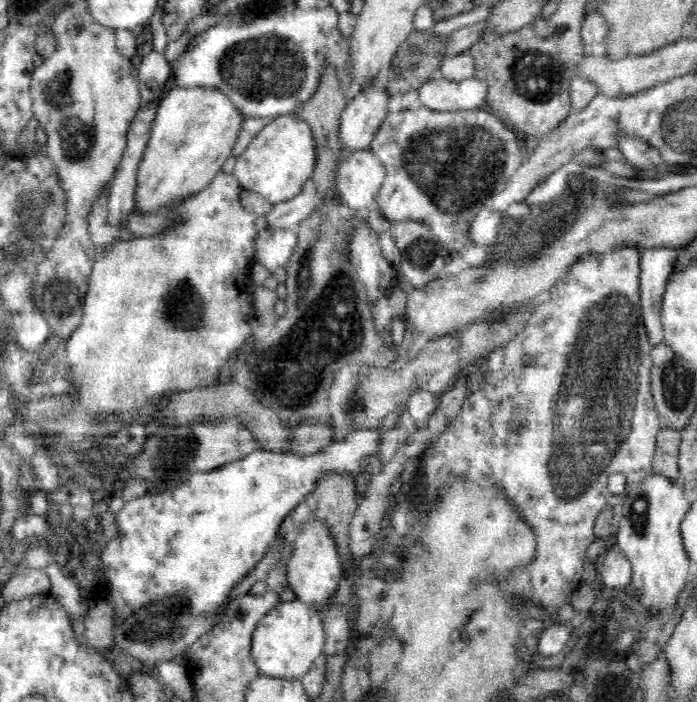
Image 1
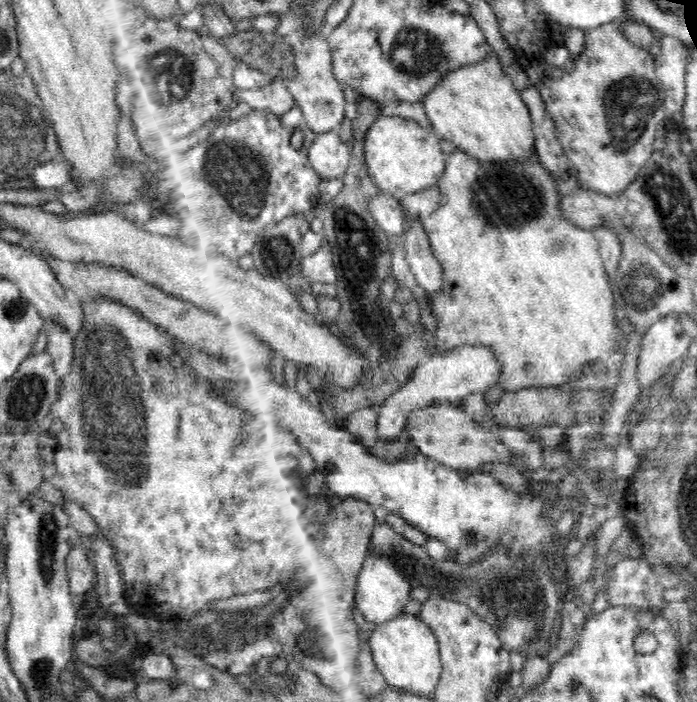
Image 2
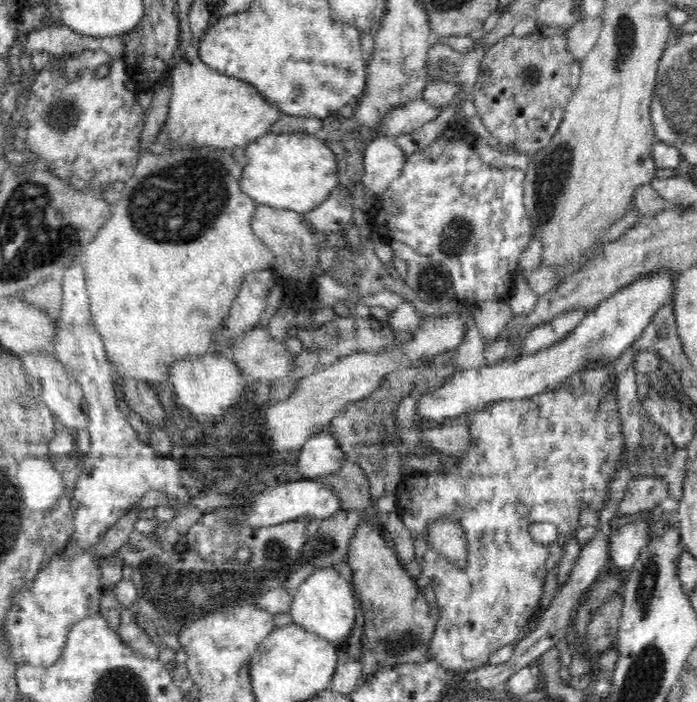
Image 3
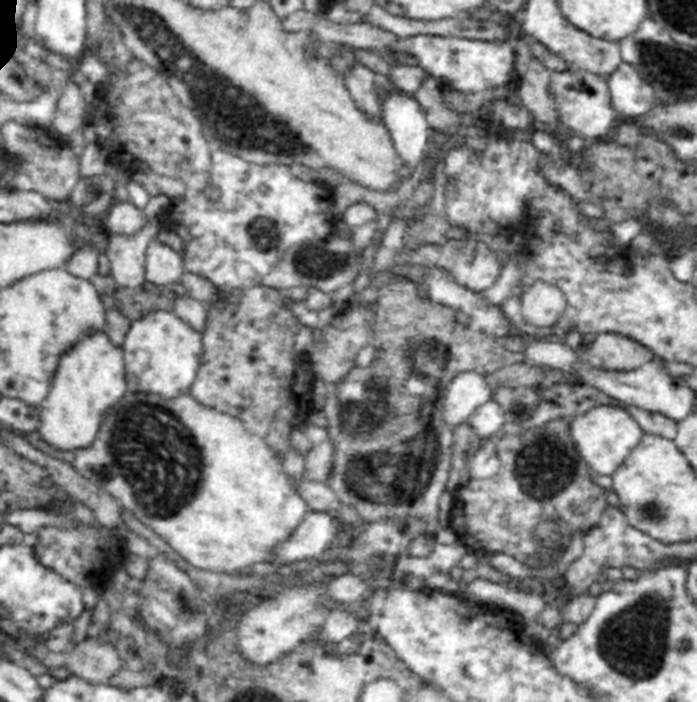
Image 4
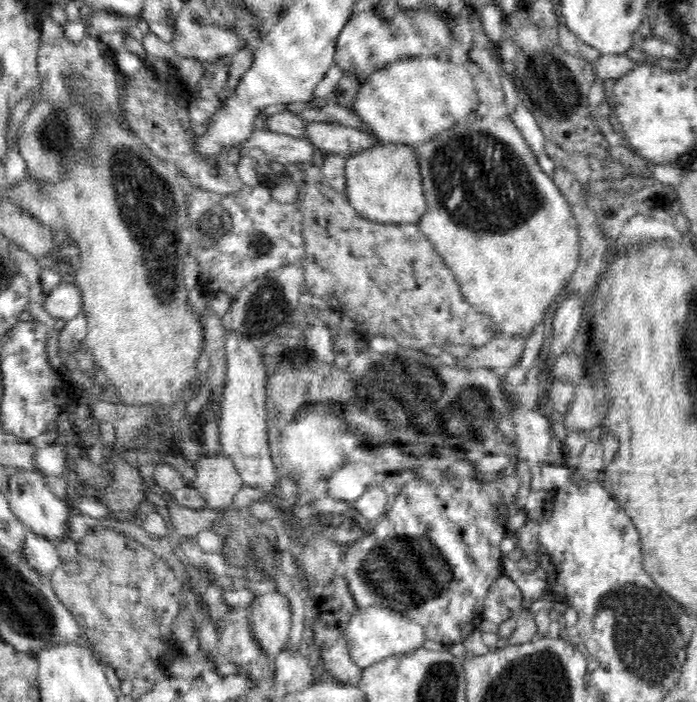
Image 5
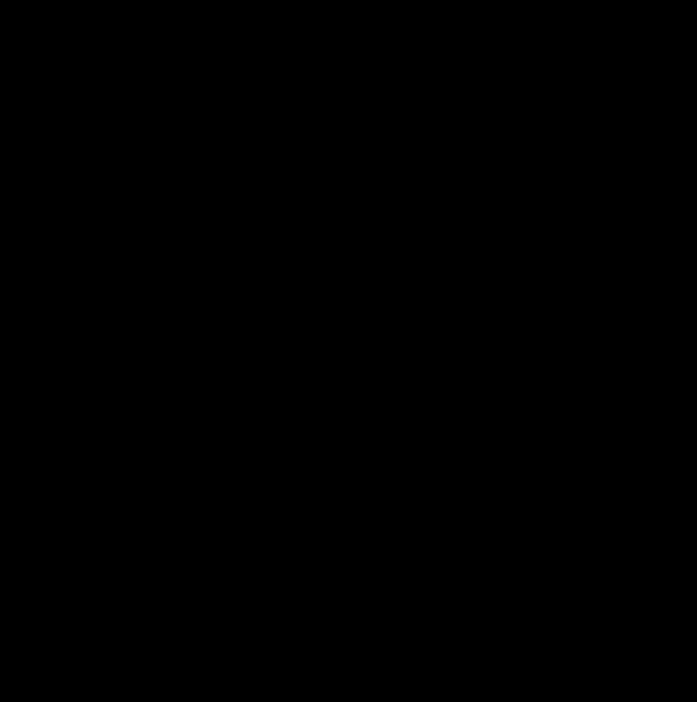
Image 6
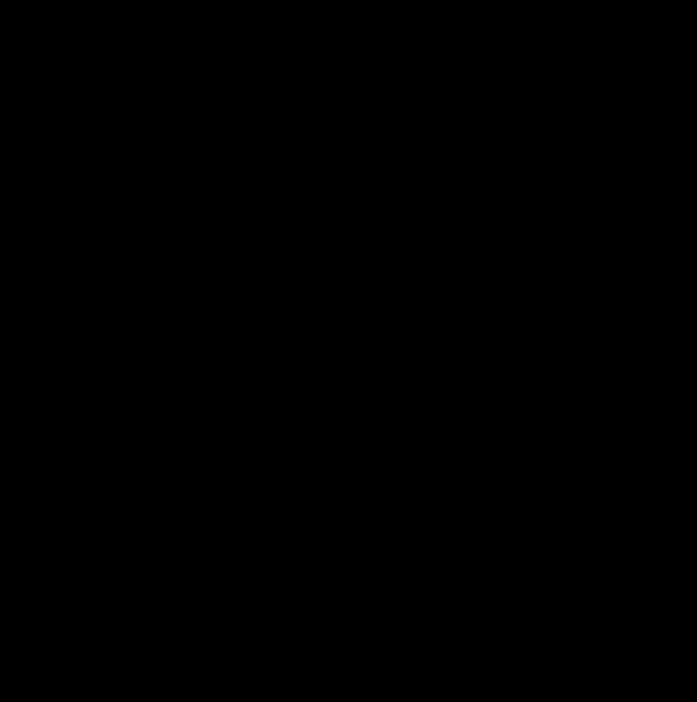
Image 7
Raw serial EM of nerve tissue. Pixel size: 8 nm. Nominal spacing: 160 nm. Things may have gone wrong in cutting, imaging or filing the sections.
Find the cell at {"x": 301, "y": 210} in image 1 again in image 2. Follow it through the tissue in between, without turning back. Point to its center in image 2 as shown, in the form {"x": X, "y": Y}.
{"x": 427, "y": 272}

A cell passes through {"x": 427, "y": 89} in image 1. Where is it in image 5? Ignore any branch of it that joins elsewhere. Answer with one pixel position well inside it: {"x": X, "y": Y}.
{"x": 329, "y": 137}

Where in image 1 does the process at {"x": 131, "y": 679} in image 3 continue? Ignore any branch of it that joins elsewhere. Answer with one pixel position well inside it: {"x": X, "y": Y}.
{"x": 29, "y": 645}

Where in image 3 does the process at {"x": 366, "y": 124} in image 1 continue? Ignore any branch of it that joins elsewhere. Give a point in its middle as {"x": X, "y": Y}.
{"x": 397, "y": 71}

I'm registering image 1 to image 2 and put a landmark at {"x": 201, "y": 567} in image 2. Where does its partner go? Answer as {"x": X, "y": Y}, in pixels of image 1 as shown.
{"x": 501, "y": 558}

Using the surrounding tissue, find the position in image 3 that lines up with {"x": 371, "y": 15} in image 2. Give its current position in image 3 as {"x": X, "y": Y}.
{"x": 310, "y": 27}

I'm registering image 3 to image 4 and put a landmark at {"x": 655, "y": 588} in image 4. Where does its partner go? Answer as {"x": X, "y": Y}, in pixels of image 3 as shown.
{"x": 188, "y": 701}

